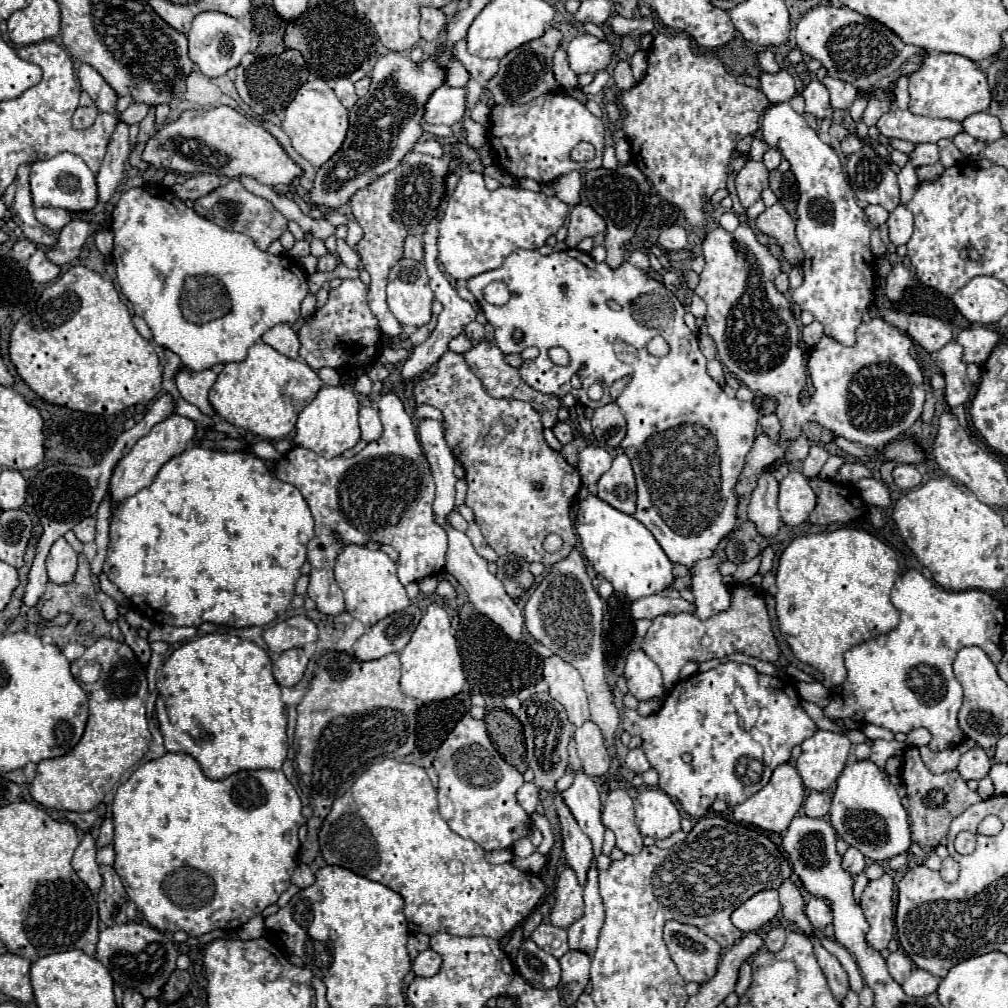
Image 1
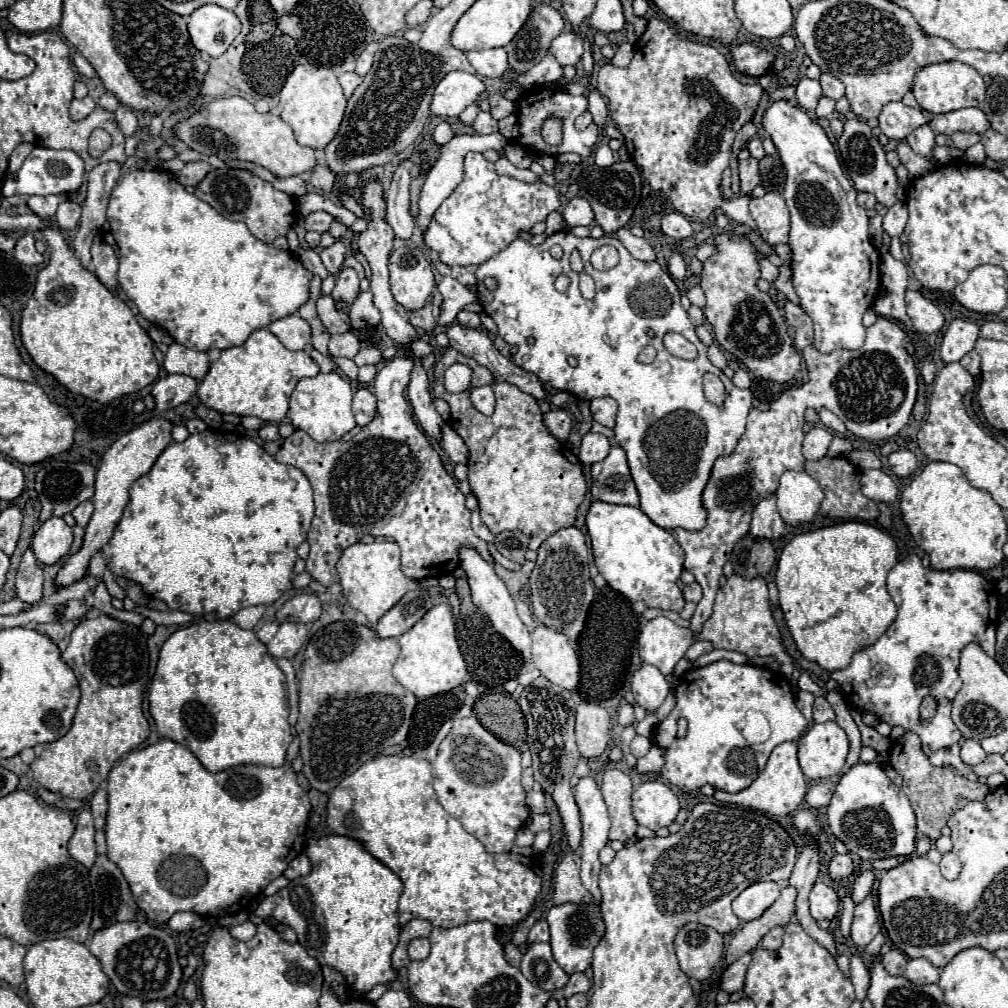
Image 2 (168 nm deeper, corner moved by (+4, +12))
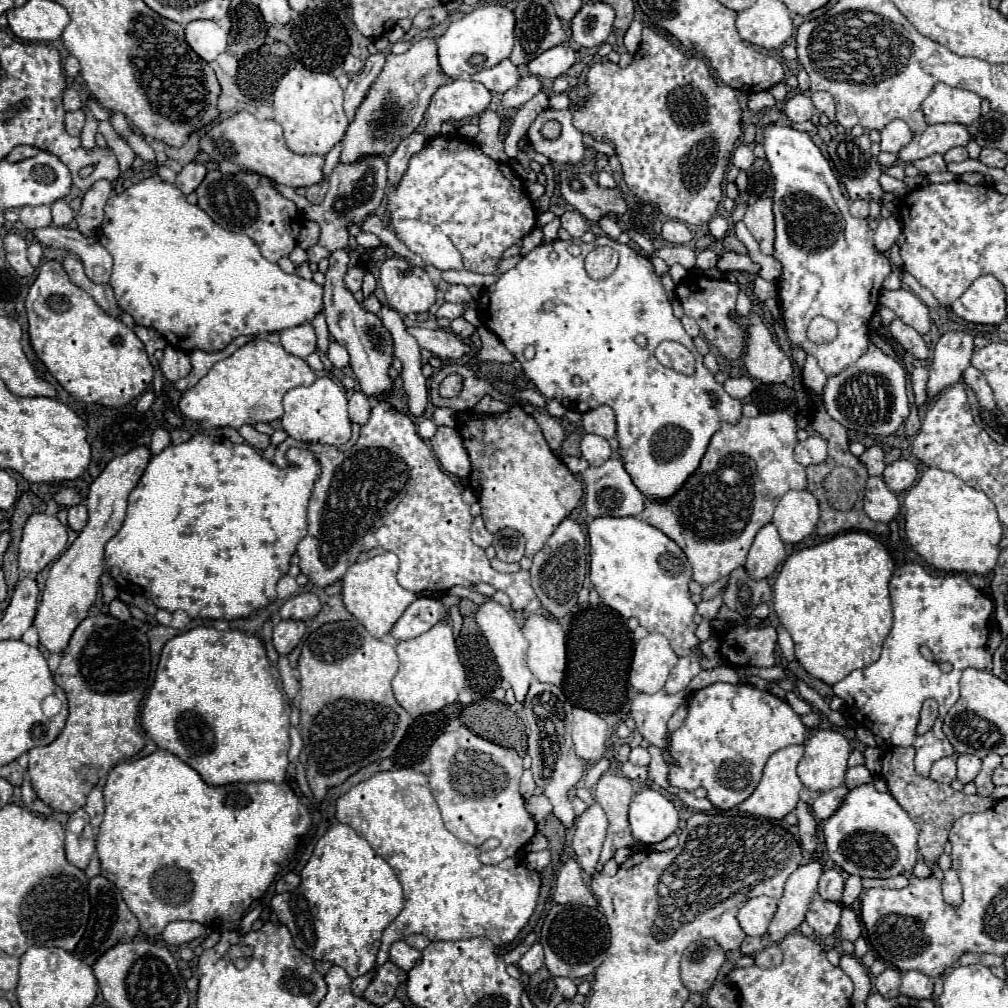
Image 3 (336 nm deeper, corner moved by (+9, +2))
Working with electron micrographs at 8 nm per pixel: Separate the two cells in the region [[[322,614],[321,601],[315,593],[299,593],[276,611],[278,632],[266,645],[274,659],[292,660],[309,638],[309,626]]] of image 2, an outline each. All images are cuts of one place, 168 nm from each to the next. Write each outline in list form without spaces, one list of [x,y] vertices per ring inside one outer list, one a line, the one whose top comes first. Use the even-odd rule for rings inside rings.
[[[299,593],[277,609],[275,619],[280,625],[284,622],[300,622],[300,624],[311,626],[321,614],[321,601],[318,595]]]
[[[284,622],[279,625],[278,632],[266,648],[274,659],[292,660],[305,647],[309,636],[308,625],[300,624],[300,622]]]

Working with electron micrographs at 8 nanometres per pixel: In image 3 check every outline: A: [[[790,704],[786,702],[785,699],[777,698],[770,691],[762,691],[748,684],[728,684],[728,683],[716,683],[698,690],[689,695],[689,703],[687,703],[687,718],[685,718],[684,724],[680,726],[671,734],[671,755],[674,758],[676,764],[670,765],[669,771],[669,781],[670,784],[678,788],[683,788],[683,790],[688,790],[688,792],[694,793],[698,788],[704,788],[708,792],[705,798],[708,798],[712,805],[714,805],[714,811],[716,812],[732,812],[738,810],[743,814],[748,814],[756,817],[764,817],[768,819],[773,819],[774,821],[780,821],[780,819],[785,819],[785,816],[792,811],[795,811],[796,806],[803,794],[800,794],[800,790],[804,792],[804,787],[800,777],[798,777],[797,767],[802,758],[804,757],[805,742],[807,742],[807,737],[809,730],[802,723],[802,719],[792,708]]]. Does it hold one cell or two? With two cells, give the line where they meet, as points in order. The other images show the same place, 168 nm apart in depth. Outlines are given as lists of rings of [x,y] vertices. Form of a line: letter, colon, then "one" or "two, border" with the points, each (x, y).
A: two, border (804, 745), (796, 743), (778, 749), (763, 765), (761, 777), (753, 792), (737, 809)

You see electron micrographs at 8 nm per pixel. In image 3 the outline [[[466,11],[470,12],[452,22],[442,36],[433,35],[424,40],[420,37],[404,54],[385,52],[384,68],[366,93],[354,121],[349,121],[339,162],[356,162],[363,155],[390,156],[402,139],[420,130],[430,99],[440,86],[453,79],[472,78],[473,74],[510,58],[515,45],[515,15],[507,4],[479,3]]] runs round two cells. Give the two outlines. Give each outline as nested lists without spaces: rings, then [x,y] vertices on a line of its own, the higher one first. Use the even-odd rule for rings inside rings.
[[[488,2],[466,11],[468,14],[452,22],[442,36],[436,36],[439,70],[452,79],[466,79],[473,74],[497,66],[510,58],[515,45],[515,15],[507,4]]]
[[[436,36],[418,38],[404,54],[385,52],[386,62],[372,87],[366,93],[354,121],[349,121],[342,140],[342,153],[339,162],[352,163],[363,155],[390,156],[398,143],[412,132],[420,130],[430,99],[436,90],[453,79],[439,70]]]

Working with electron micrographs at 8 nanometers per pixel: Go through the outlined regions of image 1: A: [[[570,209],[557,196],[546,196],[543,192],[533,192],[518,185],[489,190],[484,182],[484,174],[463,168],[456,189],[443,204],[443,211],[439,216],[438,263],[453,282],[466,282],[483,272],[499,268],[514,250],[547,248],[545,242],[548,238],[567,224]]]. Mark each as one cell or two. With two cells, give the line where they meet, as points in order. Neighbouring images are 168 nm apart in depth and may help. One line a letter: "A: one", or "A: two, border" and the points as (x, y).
A: one

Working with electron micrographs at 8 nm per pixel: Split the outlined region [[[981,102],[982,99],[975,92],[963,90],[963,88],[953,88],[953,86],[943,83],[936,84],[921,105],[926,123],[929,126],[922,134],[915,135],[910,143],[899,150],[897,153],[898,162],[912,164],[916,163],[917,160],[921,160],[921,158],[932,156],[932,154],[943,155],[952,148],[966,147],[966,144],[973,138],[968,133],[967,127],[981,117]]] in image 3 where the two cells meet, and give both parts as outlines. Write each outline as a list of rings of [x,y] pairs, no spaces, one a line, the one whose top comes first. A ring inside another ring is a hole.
[[[939,83],[922,101],[921,108],[928,125],[956,123],[968,127],[981,117],[981,102],[975,92]]]
[[[962,124],[929,125],[922,134],[915,135],[910,143],[899,150],[897,160],[902,164],[916,163],[917,160],[927,158],[932,154],[943,155],[952,148],[966,147],[972,138],[967,126]]]

